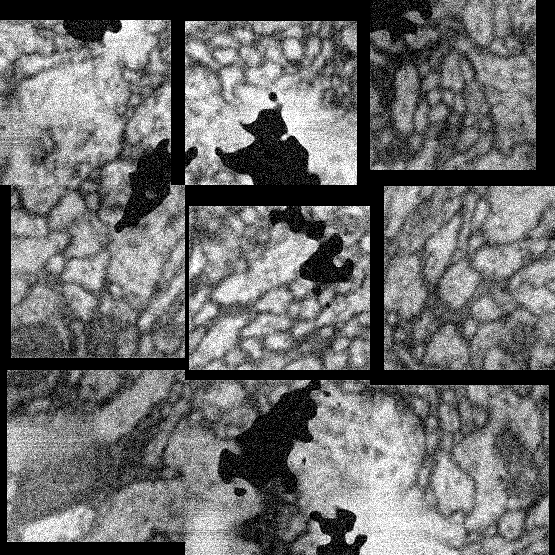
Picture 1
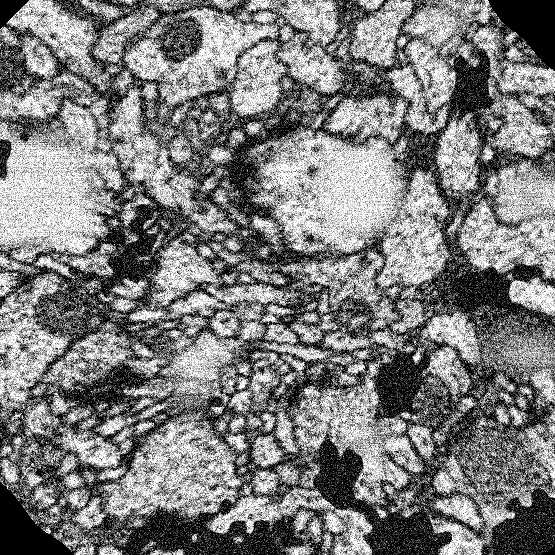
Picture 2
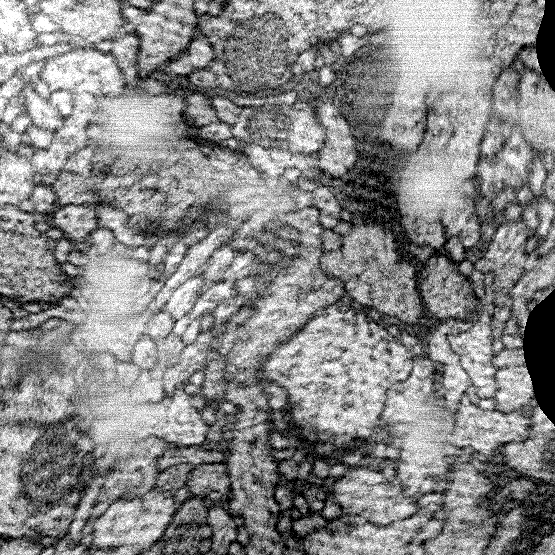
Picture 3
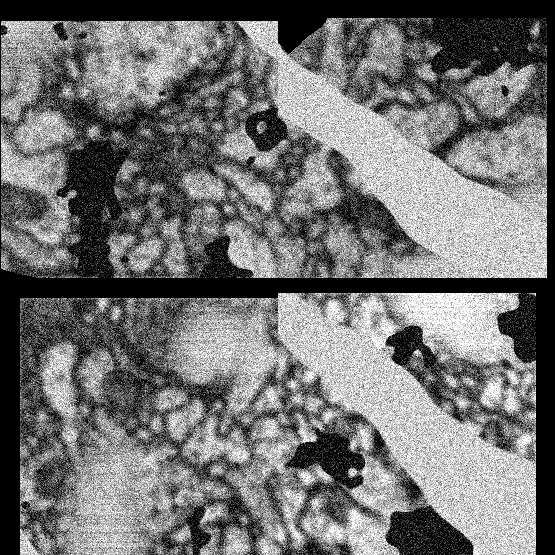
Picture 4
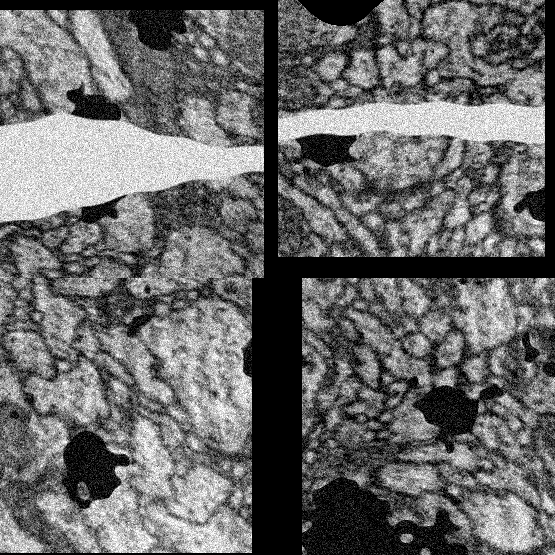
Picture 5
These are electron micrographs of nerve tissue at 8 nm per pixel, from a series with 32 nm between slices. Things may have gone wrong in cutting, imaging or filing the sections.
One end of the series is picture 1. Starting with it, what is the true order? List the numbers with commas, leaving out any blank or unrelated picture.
1, 4, 5, 2, 3

